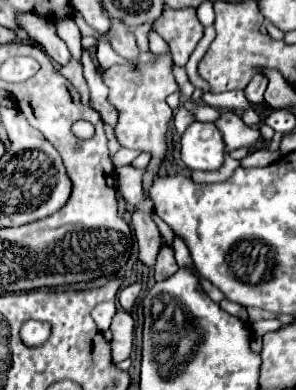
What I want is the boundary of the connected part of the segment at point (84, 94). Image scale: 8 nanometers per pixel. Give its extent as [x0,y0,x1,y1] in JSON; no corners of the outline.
[60,58,92,108]

